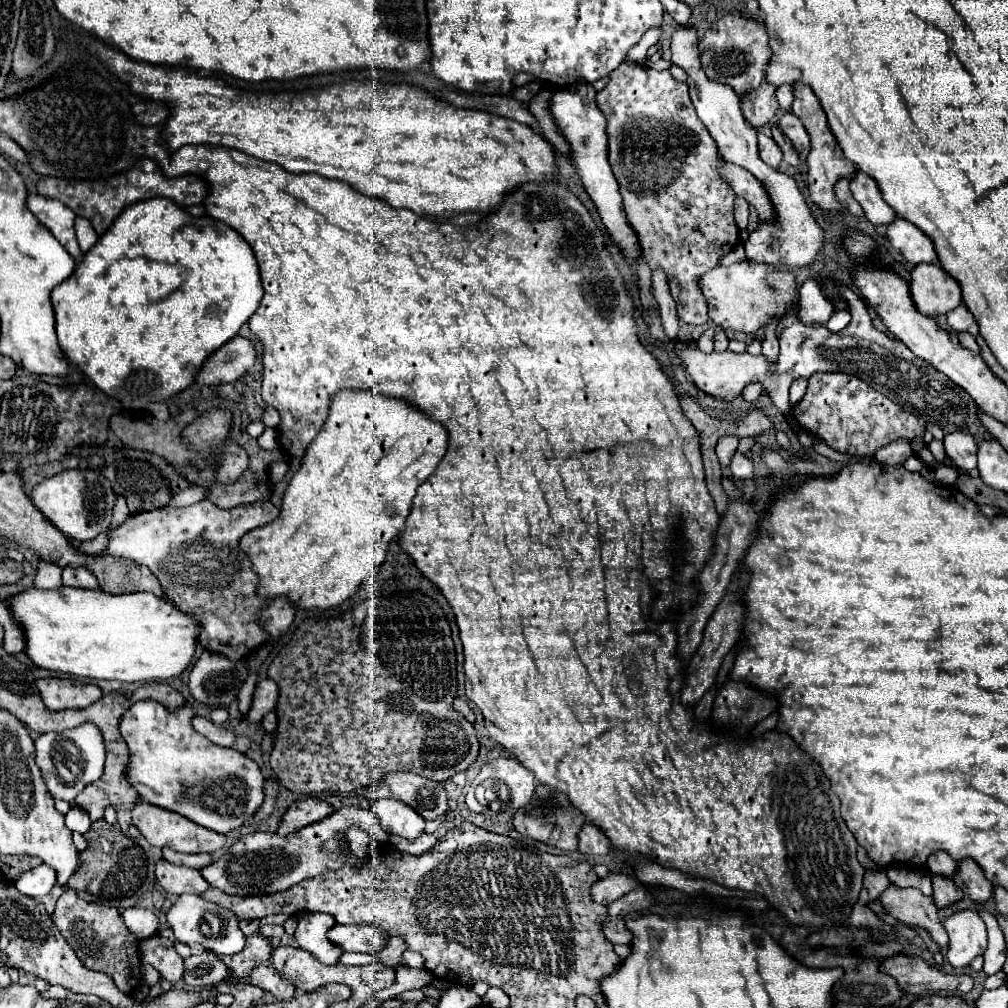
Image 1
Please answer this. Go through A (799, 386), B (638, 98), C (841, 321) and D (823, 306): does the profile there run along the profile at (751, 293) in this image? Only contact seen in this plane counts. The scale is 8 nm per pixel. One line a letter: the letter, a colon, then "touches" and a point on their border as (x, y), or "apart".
A: apart
B: touches (703, 293)
C: apart
D: touches (798, 300)

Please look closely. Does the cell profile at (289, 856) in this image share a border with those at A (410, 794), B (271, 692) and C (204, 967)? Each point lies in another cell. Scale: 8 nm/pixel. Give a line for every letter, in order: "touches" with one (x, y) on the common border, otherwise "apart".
A: apart
B: apart
C: apart

